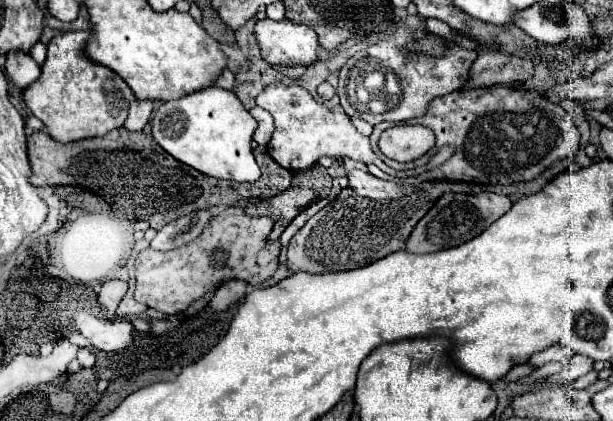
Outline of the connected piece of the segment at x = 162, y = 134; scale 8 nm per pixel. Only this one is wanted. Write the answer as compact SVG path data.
M209 86L179 100L163 102L151 118L155 142L179 162L213 176L235 182L255 182L261 172L253 158L251 136L255 132L255 118L245 110L239 98L223 88Z

